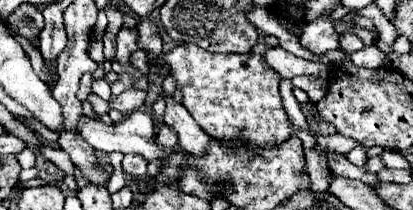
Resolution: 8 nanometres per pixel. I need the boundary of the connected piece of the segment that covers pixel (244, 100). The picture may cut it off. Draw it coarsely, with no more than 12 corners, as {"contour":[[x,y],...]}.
{"contour":[[182,44],[164,56],[214,138],[276,148],[292,134],[262,52]]}

